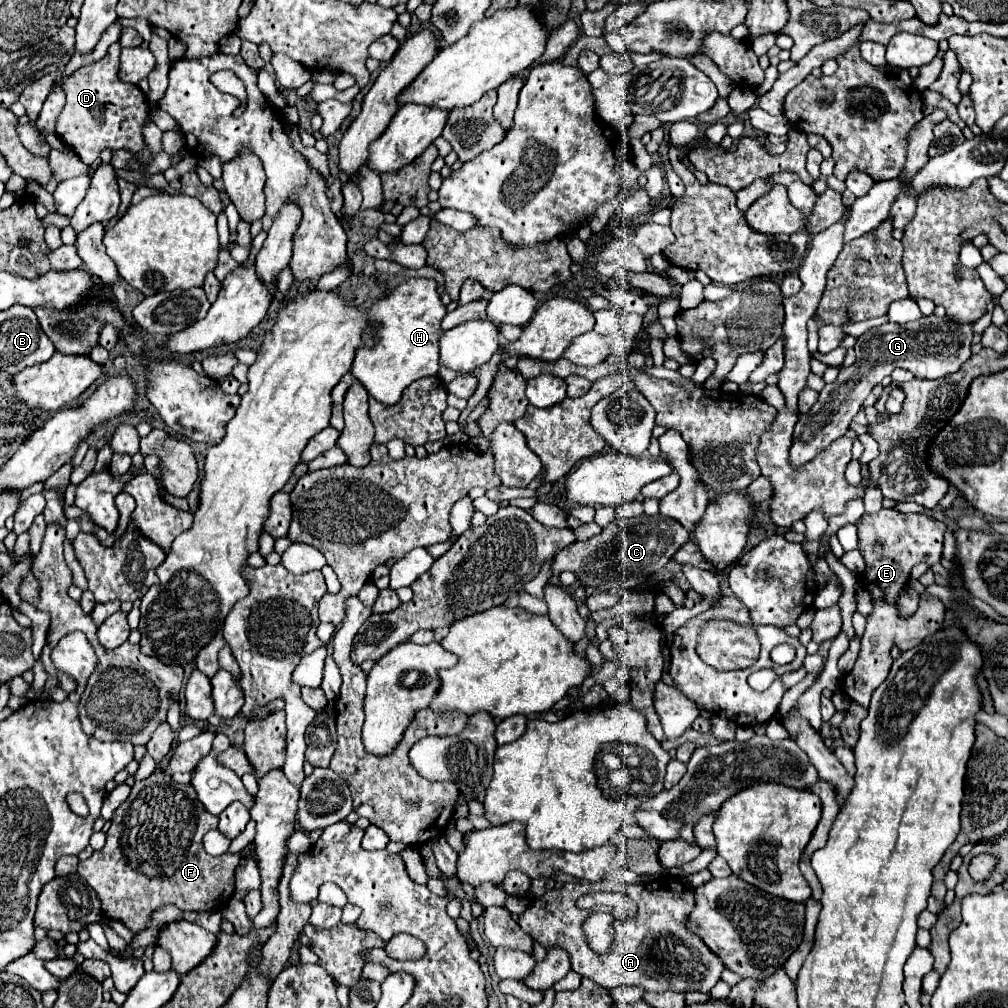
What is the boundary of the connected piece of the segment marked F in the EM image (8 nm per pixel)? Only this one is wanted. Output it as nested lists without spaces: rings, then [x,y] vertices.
[[[154,772],[142,782],[132,786],[130,796],[126,802],[114,812],[112,824],[108,828],[106,846],[94,852],[88,860],[80,862],[78,874],[96,890],[102,912],[112,920],[122,920],[126,928],[134,934],[142,932],[148,926],[150,914],[162,904],[176,904],[182,910],[206,912],[206,910],[222,910],[234,888],[234,870],[240,864],[240,854],[222,854],[210,856],[202,846],[202,836],[208,830],[218,826],[218,816],[210,814],[198,800],[192,786],[178,784],[172,780],[170,774]]]

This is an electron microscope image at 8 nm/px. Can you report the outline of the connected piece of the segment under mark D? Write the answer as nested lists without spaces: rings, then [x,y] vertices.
[[[112,44],[102,60],[82,66],[78,72],[74,72],[74,76],[64,80],[66,106],[58,118],[56,134],[80,156],[84,164],[98,160],[98,154],[104,148],[128,148],[132,152],[144,148],[142,124],[150,112],[150,106],[138,86],[124,84],[118,78],[120,50],[120,44]]]

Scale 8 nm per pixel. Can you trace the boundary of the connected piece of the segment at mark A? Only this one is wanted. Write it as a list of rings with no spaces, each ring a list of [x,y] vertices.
[[[662,876],[646,884],[632,884],[630,898],[638,904],[638,912],[626,926],[614,920],[614,946],[606,956],[598,956],[588,946],[582,922],[588,918],[590,911],[576,906],[576,900],[590,892],[609,891],[605,881],[570,882],[558,890],[546,892],[540,900],[532,900],[530,908],[520,916],[520,926],[528,930],[544,948],[562,948],[570,954],[572,970],[580,976],[596,980],[604,988],[618,986],[638,986],[646,992],[710,992],[712,986],[720,980],[724,964],[700,936],[688,930],[688,916],[696,906],[694,890],[682,884],[674,876]]]

